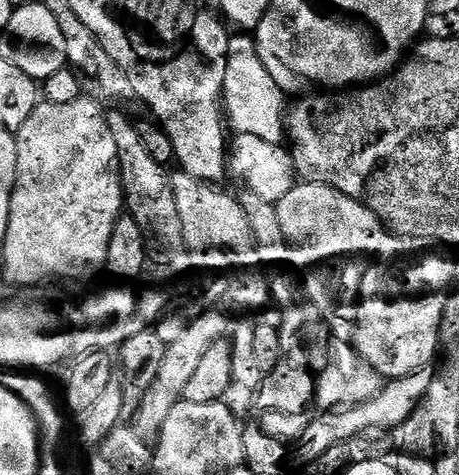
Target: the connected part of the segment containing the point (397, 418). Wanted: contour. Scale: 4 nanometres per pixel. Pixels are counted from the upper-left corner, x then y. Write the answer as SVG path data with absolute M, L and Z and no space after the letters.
M423 371L413 373L411 377L395 377L387 380L382 386L382 394L375 401L369 401L367 405L359 405L357 408L343 408L341 411L322 411L315 416L309 432L314 435L311 443L311 454L314 457L324 455L336 443L344 443L353 437L369 434L369 429L399 429L416 411L418 404L424 399L428 387L432 383L434 373Z

